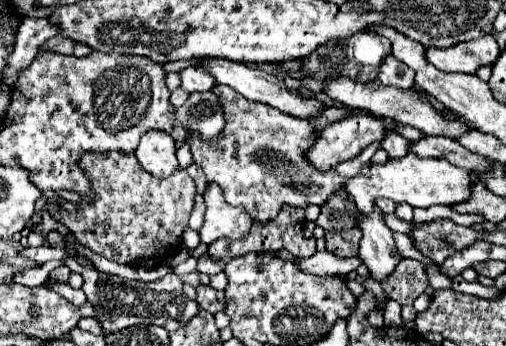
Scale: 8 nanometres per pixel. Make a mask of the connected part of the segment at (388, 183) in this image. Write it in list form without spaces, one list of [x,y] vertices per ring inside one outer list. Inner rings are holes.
[[[409,153],[403,159],[391,159],[385,165],[371,165],[371,177],[353,177],[347,181],[347,193],[363,213],[373,211],[377,197],[387,197],[395,203],[405,201],[413,207],[453,207],[471,197],[471,187],[473,179],[469,173],[465,173],[465,169],[457,169],[455,165],[449,165],[449,161],[441,159],[421,159],[415,153]]]

